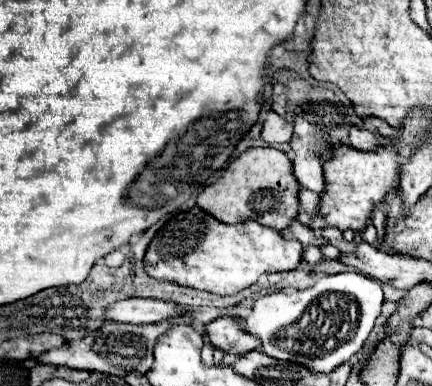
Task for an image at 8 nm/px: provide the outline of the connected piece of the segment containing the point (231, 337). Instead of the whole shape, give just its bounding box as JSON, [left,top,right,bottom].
[206,317,260,355]

